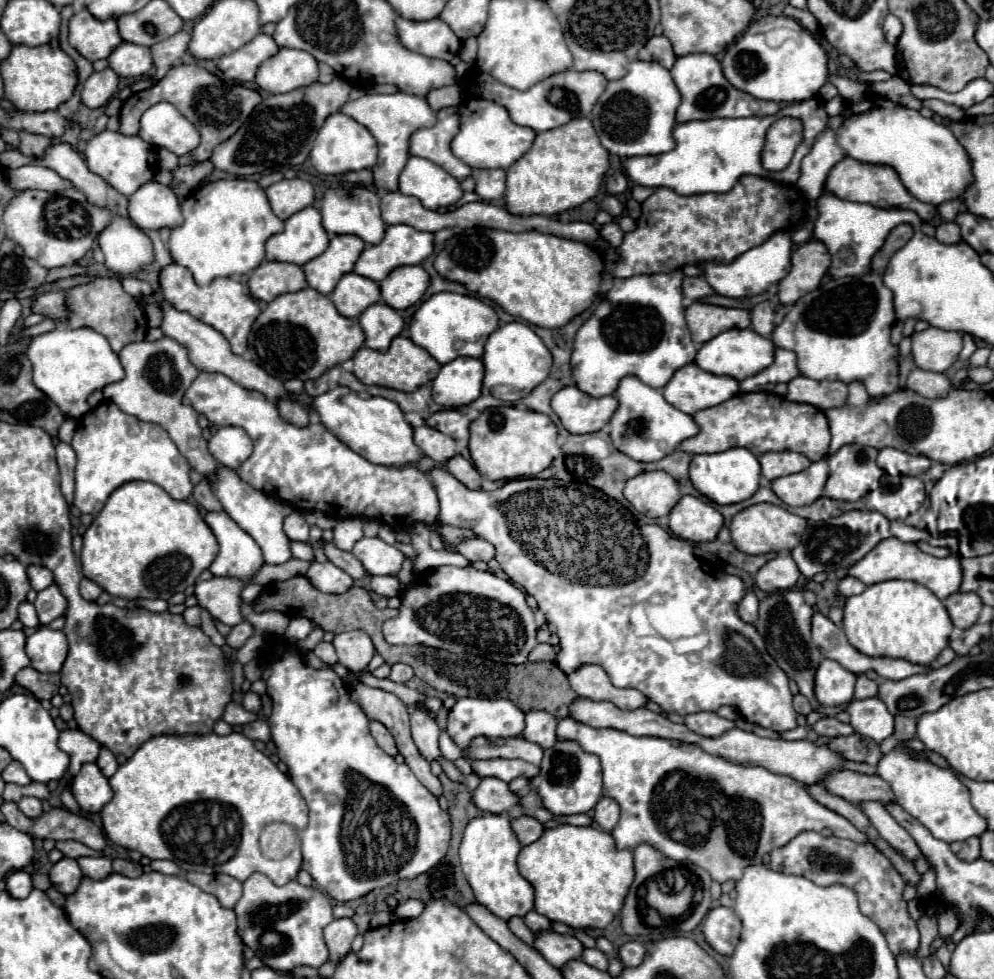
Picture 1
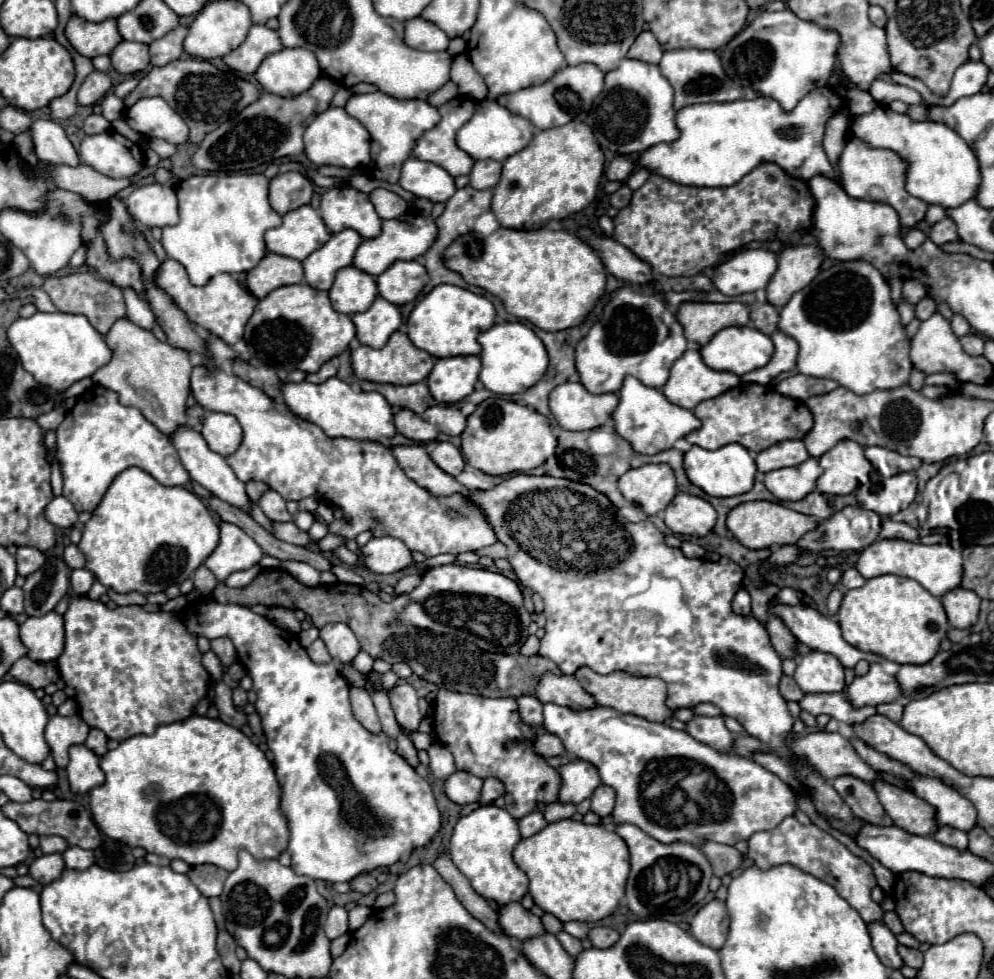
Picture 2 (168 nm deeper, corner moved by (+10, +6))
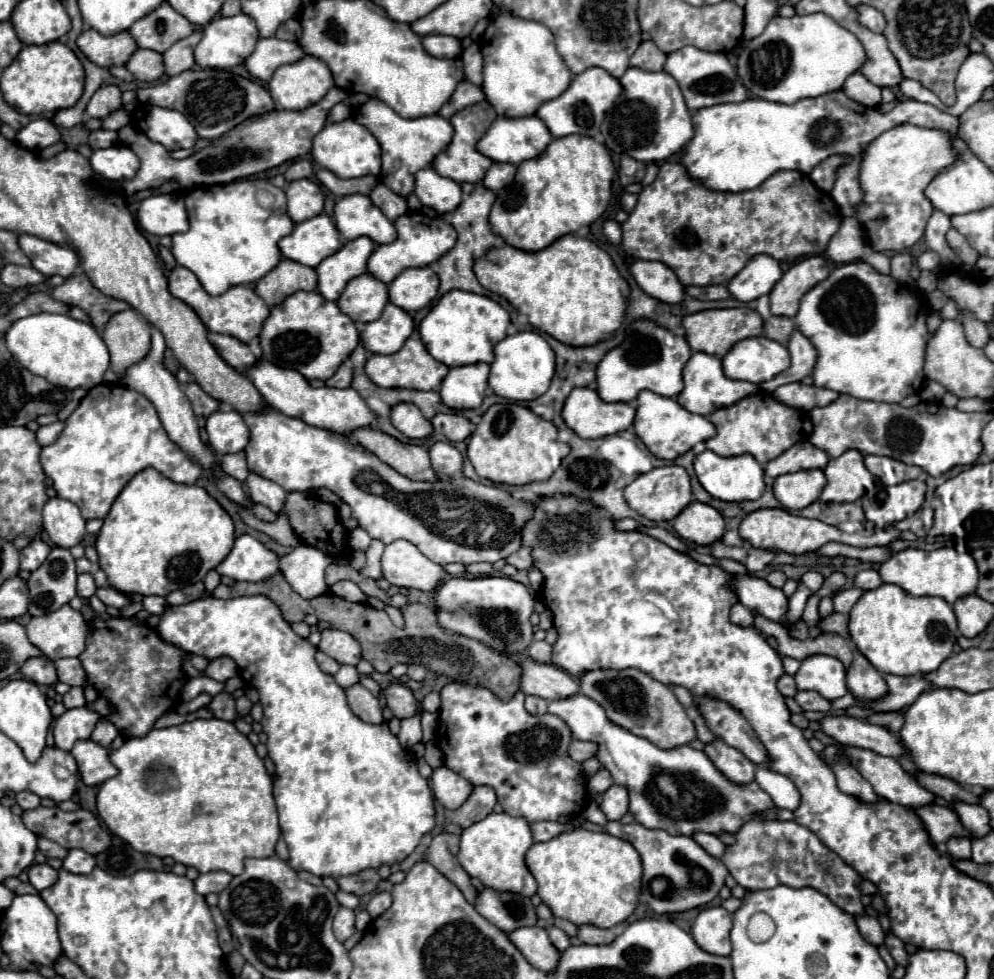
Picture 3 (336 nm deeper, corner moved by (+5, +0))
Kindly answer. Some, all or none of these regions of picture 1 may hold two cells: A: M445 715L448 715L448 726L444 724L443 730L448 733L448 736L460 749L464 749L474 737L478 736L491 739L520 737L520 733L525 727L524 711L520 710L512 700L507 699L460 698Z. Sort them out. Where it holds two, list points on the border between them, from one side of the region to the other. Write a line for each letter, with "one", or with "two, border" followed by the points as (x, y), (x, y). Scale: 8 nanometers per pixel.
A: one

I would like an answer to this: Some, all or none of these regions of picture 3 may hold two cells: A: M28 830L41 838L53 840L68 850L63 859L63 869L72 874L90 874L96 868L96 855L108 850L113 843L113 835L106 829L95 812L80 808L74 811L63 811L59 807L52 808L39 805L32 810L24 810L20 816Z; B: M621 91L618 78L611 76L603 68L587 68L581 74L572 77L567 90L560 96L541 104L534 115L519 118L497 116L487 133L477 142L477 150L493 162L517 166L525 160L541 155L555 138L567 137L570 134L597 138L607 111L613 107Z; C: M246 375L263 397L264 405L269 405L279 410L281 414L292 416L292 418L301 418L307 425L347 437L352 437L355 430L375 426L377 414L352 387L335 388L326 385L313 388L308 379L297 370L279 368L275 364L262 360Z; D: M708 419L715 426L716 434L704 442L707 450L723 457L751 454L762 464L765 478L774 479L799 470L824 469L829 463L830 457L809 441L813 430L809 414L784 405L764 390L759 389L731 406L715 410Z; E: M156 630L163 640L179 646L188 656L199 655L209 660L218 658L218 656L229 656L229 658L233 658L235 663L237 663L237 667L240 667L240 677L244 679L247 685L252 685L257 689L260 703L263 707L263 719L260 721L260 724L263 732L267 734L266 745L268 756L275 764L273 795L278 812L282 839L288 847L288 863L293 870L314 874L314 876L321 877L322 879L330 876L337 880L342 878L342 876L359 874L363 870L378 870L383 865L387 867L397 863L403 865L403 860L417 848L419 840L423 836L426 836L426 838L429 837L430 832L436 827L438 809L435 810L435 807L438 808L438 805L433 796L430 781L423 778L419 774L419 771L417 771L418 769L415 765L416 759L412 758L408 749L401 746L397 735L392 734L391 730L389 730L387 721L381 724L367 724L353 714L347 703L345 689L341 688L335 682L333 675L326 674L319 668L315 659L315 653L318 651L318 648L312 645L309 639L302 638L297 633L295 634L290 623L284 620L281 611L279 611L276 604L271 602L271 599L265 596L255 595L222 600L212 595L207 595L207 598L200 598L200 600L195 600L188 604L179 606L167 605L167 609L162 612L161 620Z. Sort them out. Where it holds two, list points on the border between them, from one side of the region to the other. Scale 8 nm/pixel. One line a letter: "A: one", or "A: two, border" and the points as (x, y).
A: two, border (68, 851), (72, 848), (79, 848), (95, 856)
B: two, border (534, 115), (543, 122), (553, 139)
C: one
D: two, border (808, 441), (797, 441), (762, 465)
E: one

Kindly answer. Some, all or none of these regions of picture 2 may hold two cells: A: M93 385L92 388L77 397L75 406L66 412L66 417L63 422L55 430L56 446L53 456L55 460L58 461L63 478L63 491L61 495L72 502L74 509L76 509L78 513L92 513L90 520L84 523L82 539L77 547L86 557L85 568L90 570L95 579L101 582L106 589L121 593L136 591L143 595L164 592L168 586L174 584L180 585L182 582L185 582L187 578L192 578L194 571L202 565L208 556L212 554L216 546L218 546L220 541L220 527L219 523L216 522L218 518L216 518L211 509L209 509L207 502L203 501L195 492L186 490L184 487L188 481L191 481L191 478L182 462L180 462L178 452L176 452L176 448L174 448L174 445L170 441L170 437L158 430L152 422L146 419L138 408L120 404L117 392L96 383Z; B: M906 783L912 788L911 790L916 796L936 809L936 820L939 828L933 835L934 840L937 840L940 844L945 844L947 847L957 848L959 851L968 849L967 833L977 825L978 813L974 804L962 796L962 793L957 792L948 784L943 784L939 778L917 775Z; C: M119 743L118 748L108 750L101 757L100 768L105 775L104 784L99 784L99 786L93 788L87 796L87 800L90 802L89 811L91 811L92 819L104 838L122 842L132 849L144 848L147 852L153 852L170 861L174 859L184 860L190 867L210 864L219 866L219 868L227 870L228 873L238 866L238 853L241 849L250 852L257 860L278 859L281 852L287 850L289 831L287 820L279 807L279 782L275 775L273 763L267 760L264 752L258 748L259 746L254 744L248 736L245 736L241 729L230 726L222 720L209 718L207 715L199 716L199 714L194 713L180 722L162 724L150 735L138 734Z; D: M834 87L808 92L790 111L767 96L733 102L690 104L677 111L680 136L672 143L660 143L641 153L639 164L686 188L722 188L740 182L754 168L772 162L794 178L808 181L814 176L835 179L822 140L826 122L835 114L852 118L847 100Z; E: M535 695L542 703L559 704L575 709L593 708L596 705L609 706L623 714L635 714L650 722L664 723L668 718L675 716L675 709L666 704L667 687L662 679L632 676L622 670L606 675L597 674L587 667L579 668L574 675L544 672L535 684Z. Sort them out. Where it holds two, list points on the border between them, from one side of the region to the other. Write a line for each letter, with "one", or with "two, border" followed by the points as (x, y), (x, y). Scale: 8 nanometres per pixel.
A: two, border (183, 487), (165, 485), (141, 467), (131, 465), (109, 484), (90, 512)
B: two, border (939, 826), (949, 825), (967, 832)
C: one
D: one
E: two, border (572, 675), (577, 679), (581, 687), (593, 697), (596, 704)

